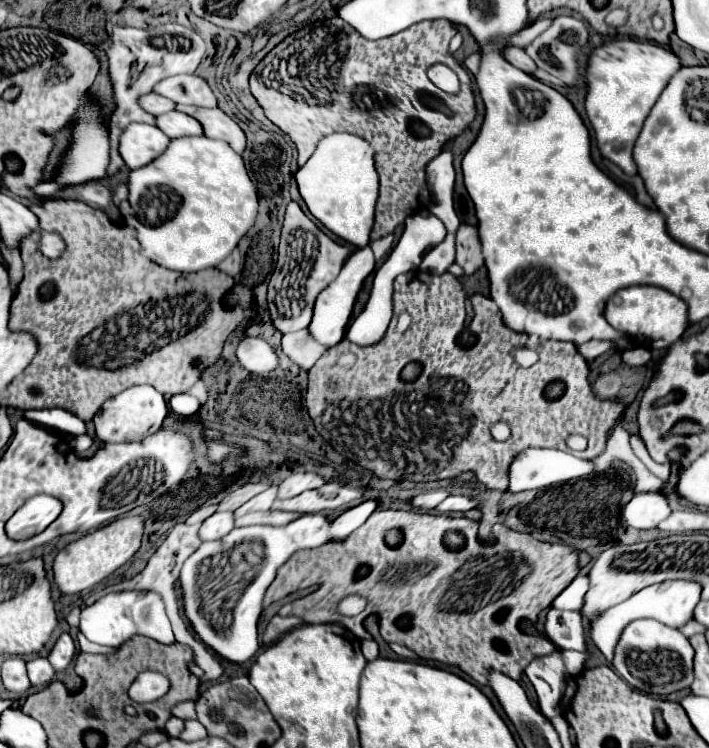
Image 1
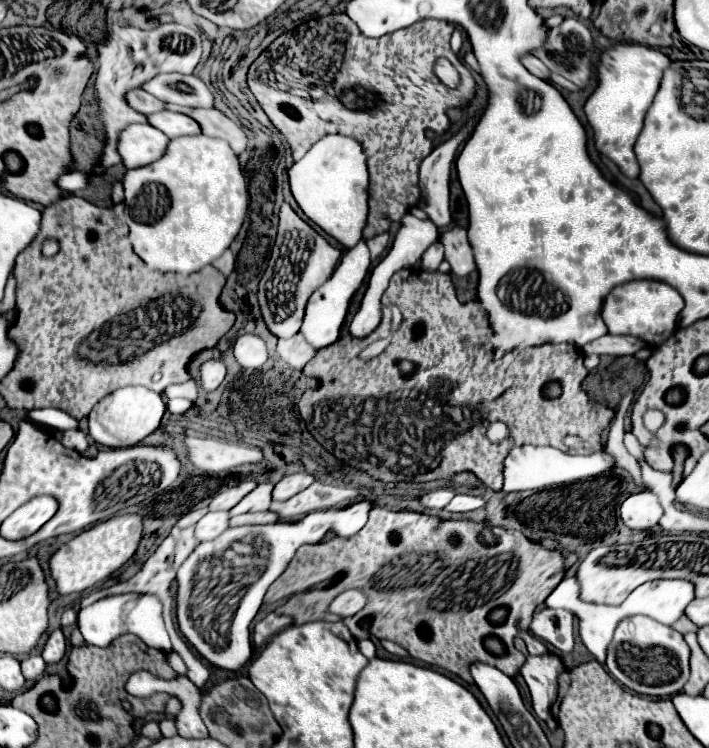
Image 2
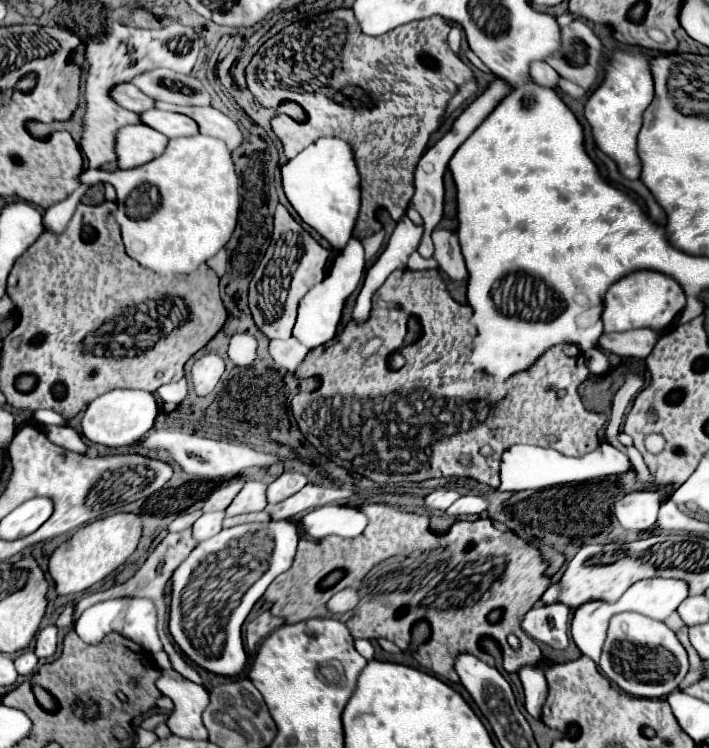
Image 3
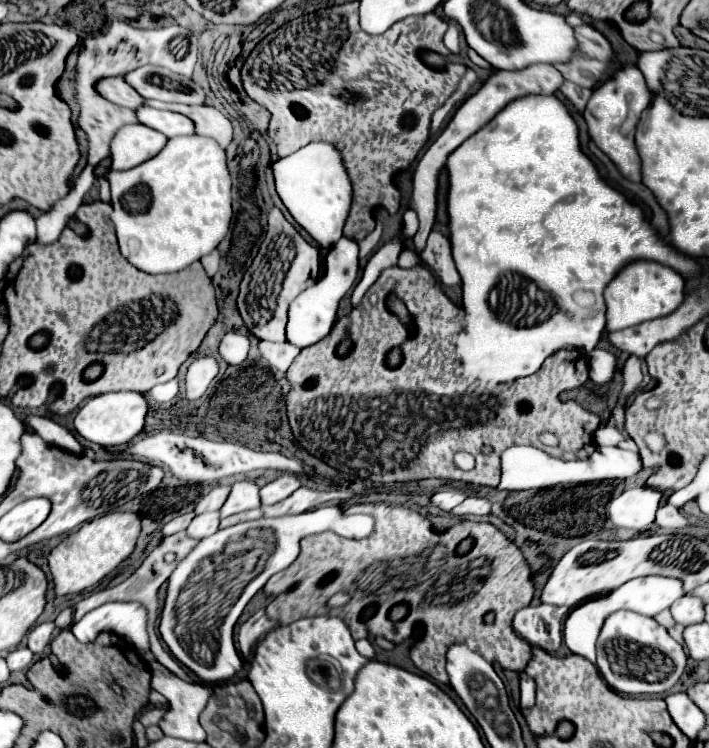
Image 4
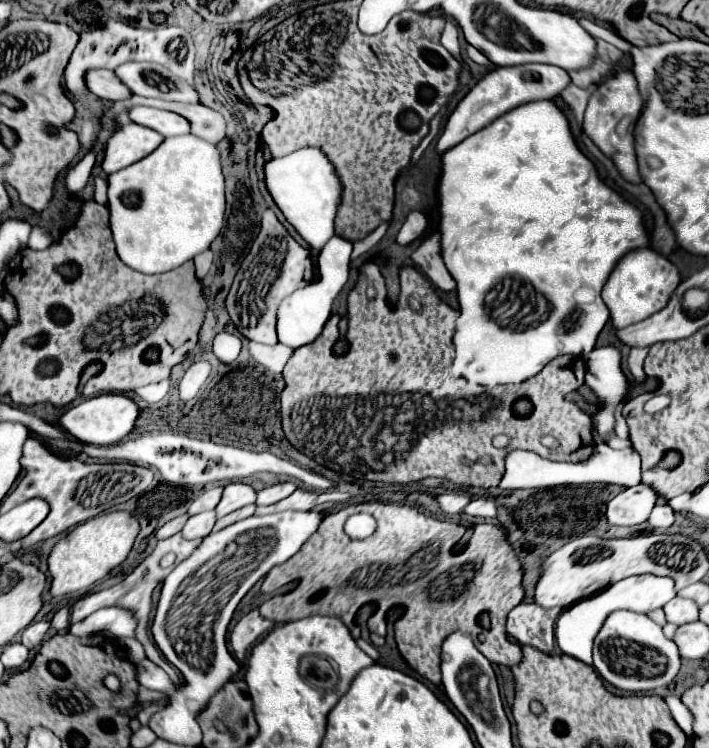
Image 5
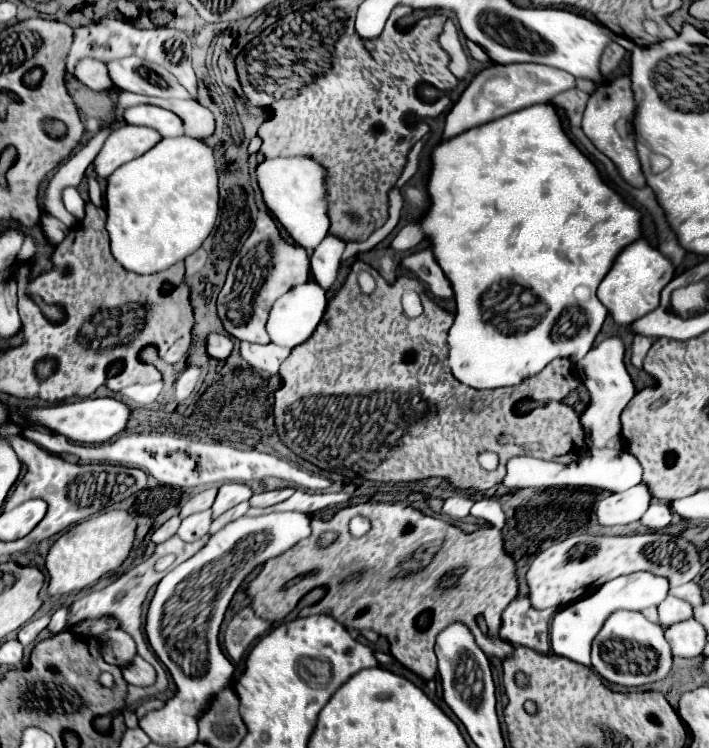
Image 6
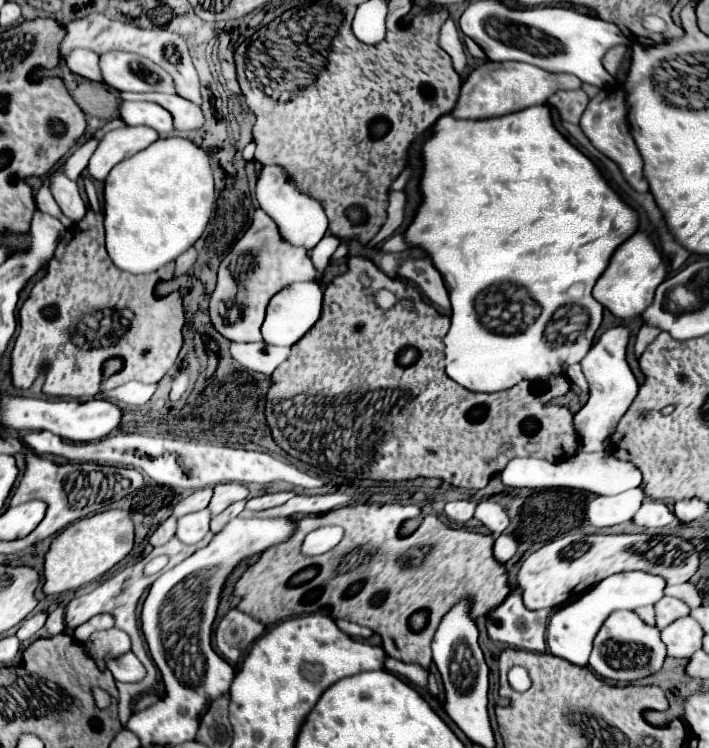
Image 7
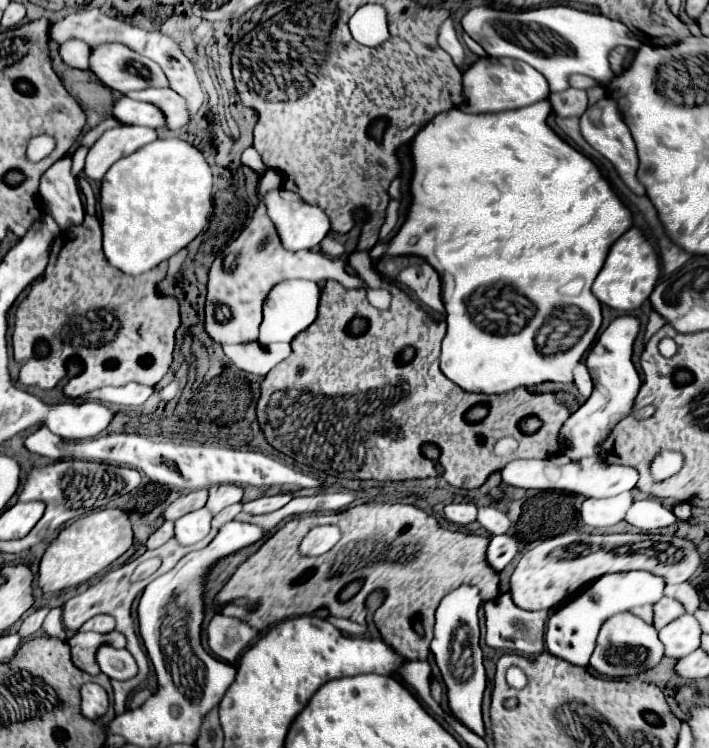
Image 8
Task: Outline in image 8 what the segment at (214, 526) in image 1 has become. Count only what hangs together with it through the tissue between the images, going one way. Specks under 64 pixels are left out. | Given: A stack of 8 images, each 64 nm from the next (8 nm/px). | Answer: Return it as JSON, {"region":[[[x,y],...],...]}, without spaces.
{"region":[[[208,508],[194,510],[194,512],[176,520],[174,538],[184,546],[186,544],[196,544],[210,532],[210,520],[212,520],[212,514],[208,512]]]}

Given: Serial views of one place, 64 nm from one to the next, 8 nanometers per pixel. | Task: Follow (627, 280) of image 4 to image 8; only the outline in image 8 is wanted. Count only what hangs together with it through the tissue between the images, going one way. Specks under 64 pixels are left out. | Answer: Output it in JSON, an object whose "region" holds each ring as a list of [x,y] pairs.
{"region":[[[634,226],[610,248],[606,264],[592,284],[592,294],[602,304],[606,304],[622,314],[630,314],[630,312],[638,310],[650,298],[658,278],[660,278],[660,260],[658,260],[654,248],[650,246],[650,242],[640,232],[640,228]]]}

